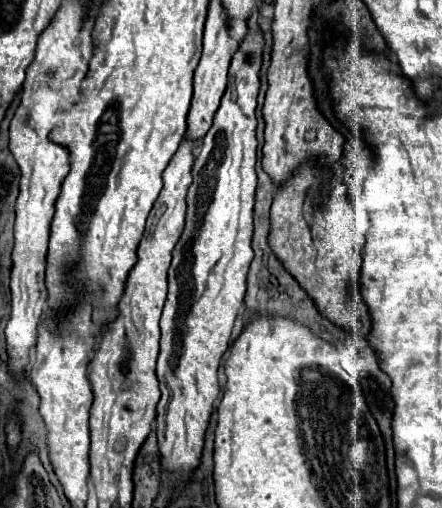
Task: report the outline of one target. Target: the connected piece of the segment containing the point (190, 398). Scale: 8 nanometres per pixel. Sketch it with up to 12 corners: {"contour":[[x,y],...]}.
{"contour":[[250,24],[200,142],[156,376],[174,484],[198,466],[254,258]]}

